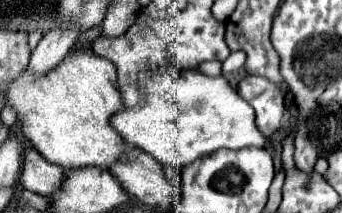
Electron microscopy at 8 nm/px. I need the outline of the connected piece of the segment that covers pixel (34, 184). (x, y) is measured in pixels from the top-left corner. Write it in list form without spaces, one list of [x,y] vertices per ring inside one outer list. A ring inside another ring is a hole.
[[[25,149],[21,185],[27,191],[49,197],[61,189],[63,179],[65,179],[63,167],[53,165],[47,159],[43,159],[37,149]]]

